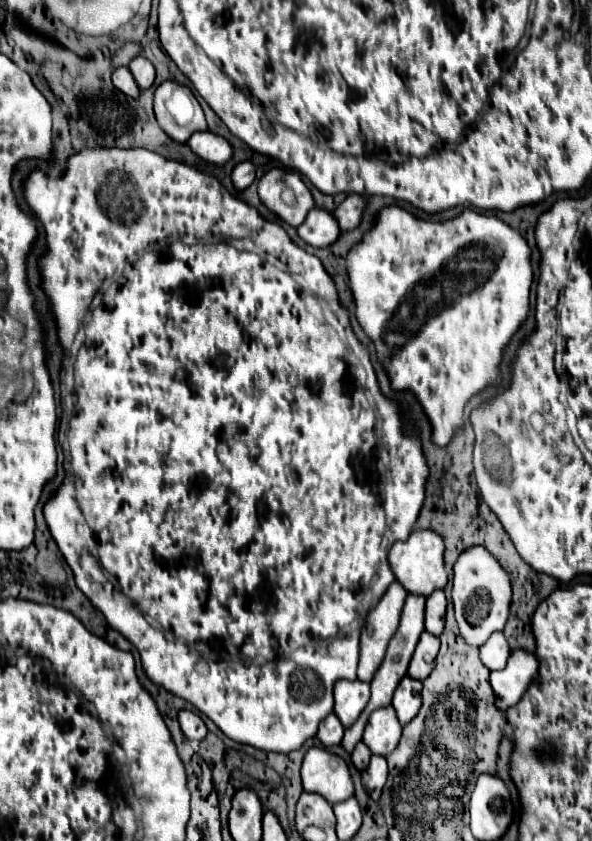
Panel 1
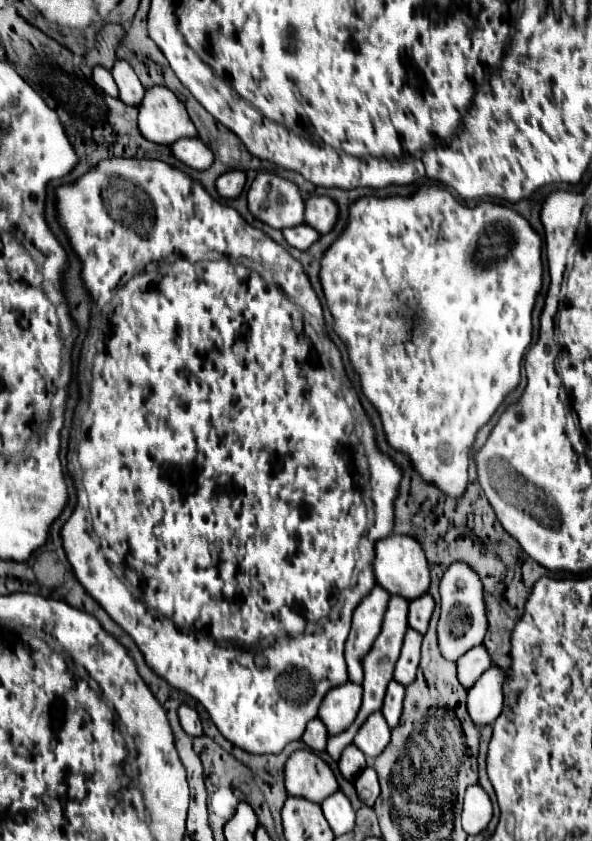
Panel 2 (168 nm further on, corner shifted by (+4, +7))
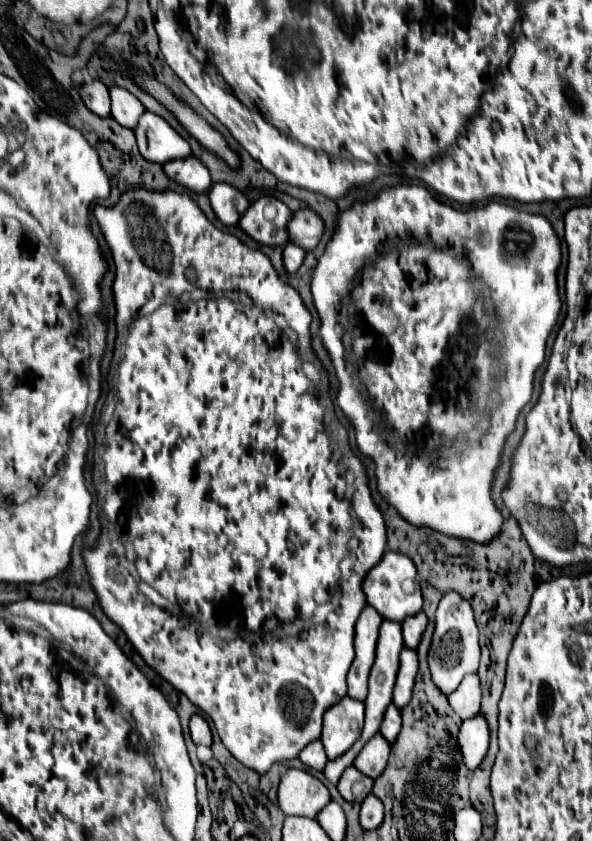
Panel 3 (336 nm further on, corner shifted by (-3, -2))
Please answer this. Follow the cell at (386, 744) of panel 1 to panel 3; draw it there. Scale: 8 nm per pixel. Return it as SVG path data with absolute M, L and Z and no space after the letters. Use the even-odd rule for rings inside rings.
M376 734L364 748L362 752L356 756L354 760L354 766L364 772L364 776L368 778L378 778L384 768L386 768L386 762L388 762L388 756L390 756L390 744L380 736Z

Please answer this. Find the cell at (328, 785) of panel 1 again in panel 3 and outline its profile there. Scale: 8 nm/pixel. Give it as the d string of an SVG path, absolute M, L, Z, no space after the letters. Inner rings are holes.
M294 768L284 772L278 786L278 806L286 816L314 818L328 802L326 786L312 774Z

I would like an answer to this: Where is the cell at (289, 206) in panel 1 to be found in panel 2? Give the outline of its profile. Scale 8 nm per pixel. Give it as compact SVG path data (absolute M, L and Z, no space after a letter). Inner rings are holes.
M257 173L247 193L249 211L275 229L287 229L303 223L305 199L297 183L273 173Z

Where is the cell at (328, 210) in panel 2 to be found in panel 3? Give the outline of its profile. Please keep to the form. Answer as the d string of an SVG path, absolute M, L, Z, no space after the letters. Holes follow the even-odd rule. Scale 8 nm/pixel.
M302 208L294 212L292 220L288 222L288 240L304 248L306 252L310 252L316 248L322 236L322 230L324 226L320 216L316 216L316 212L312 212L310 208Z

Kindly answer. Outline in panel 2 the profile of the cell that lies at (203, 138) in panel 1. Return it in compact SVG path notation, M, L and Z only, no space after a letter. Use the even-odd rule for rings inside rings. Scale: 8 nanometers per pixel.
M185 137L185 139L179 139L177 143L171 145L173 149L173 155L193 167L193 169L209 169L211 163L213 163L213 151L209 151L209 147L205 147L205 143L201 143L201 139L197 137Z

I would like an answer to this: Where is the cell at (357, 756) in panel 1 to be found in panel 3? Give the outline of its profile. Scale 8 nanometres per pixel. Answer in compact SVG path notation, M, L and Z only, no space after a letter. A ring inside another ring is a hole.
M354 766L346 768L340 782L338 782L338 792L344 800L348 802L364 802L364 798L370 794L374 780L370 780L368 776L364 776L362 772L358 772Z

